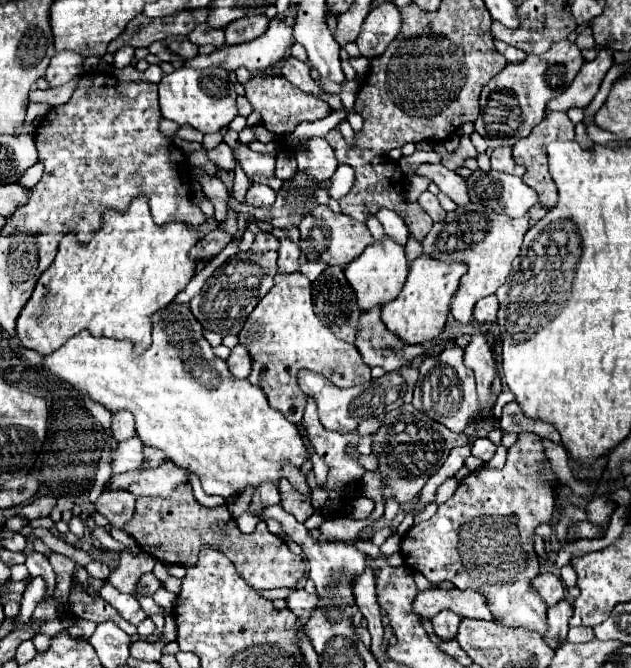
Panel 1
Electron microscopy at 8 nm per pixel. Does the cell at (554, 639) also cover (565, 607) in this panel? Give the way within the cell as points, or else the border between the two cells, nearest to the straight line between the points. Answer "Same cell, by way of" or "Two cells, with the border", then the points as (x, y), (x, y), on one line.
Same cell, by way of (555, 632)

